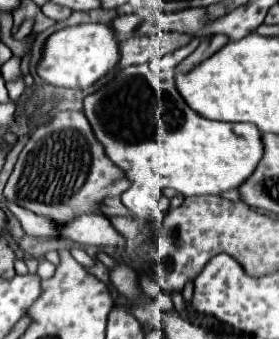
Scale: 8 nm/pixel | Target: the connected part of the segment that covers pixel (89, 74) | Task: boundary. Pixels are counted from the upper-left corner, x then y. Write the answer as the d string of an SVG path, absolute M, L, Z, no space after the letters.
M85 23L85 25L65 27L47 39L37 73L49 85L83 91L95 85L109 71L113 71L119 65L119 59L121 59L121 51L113 27L103 23Z

